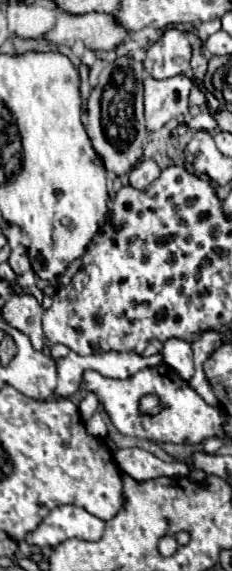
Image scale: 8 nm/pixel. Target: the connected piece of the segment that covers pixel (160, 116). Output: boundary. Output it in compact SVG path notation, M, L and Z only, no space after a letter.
M187 75L169 79L145 79L145 119L147 129L157 131L171 119L189 113L189 93L193 81Z

